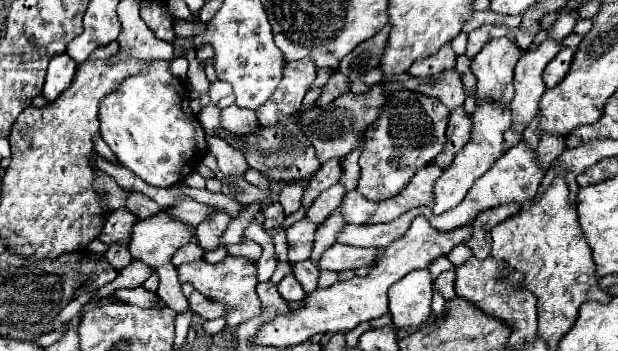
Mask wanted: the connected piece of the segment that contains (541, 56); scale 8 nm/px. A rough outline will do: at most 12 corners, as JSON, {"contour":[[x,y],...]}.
{"contour":[[548,37],[514,71],[510,147],[536,117],[546,91],[542,73],[562,43]]}

